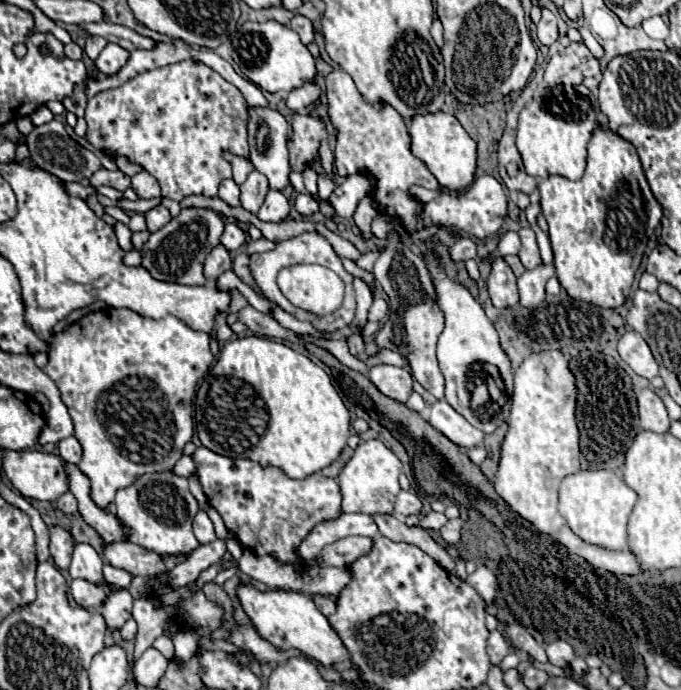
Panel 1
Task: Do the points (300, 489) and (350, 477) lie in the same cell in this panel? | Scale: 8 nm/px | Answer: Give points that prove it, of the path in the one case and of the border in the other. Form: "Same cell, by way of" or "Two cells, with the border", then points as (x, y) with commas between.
Two cells, with the border (336, 479), (336, 481), (339, 483), (339, 486), (341, 487), (341, 492), (343, 493), (343, 501), (341, 508), (344, 513)

